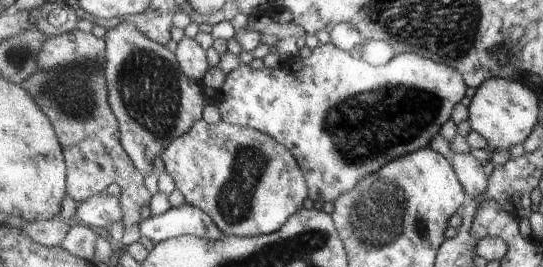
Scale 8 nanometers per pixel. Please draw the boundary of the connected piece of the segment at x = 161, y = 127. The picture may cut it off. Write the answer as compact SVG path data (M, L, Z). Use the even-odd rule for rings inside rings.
M122 22L108 30L104 39L107 44L106 84L110 108L118 118L121 141L126 152L138 170L146 176L152 170L152 160L159 158L174 140L185 135L202 118L202 112L206 108L206 92L201 82L186 76L175 52L148 38L132 22Z

